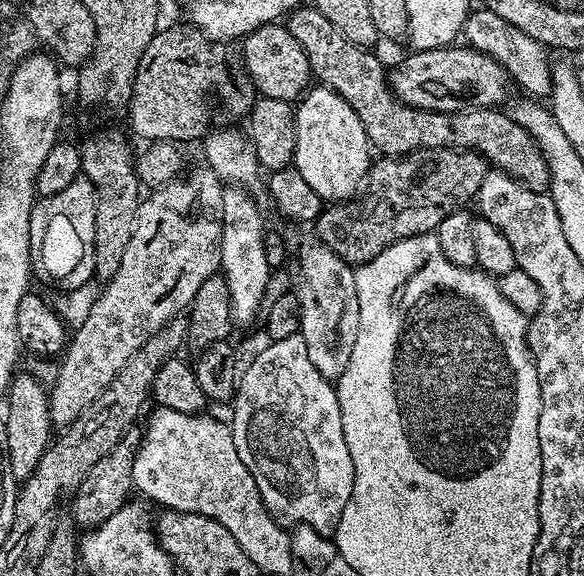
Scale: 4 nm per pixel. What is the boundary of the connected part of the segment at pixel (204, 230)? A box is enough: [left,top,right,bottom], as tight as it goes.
[48,166,226,426]

